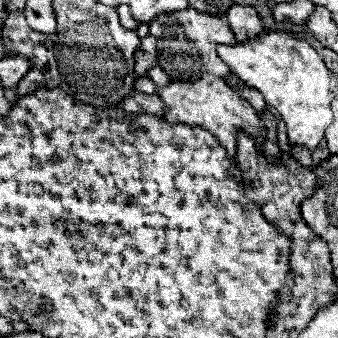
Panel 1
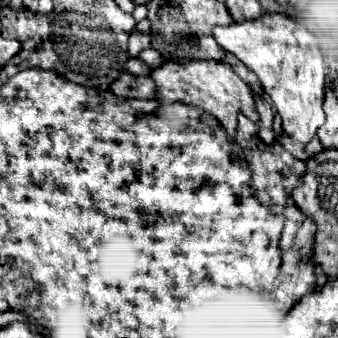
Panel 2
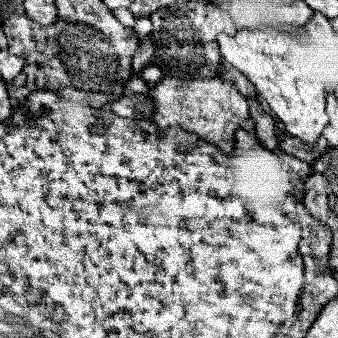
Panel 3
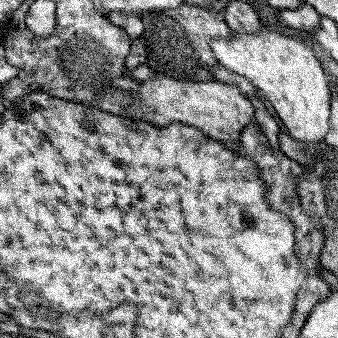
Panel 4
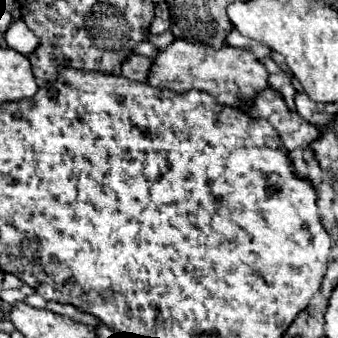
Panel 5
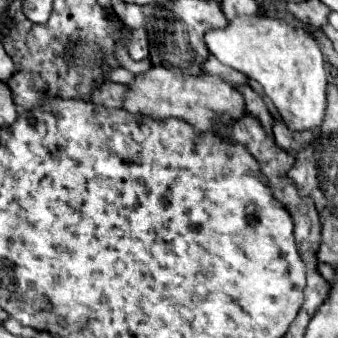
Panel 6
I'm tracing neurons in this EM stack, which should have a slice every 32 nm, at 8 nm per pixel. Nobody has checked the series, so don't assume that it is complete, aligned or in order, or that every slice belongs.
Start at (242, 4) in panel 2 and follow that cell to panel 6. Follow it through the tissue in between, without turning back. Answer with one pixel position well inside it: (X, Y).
(236, 2)

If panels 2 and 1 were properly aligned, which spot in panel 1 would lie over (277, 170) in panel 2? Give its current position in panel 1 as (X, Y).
(283, 179)

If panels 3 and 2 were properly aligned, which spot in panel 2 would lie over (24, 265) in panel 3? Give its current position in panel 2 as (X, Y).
(7, 245)

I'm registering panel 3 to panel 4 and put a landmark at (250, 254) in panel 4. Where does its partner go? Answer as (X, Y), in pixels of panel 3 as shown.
(251, 246)

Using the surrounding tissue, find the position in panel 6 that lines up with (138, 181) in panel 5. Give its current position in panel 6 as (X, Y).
(116, 209)

